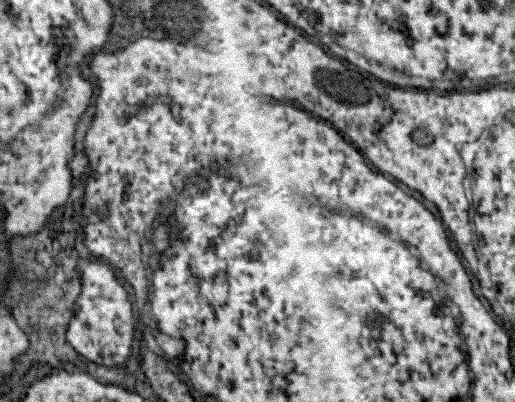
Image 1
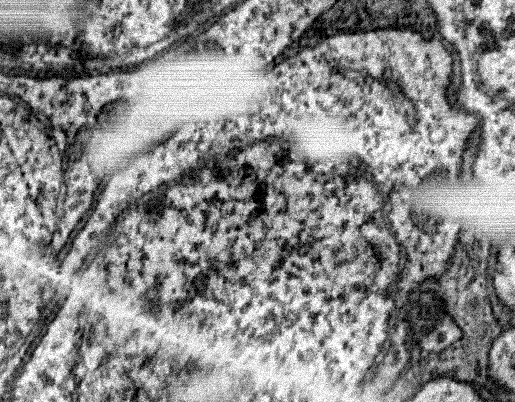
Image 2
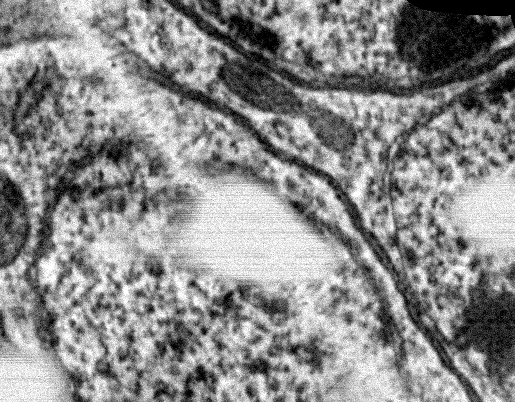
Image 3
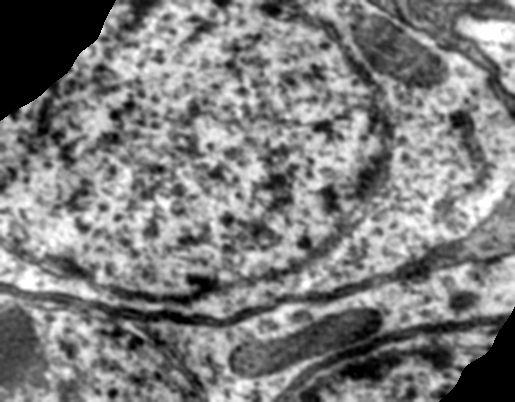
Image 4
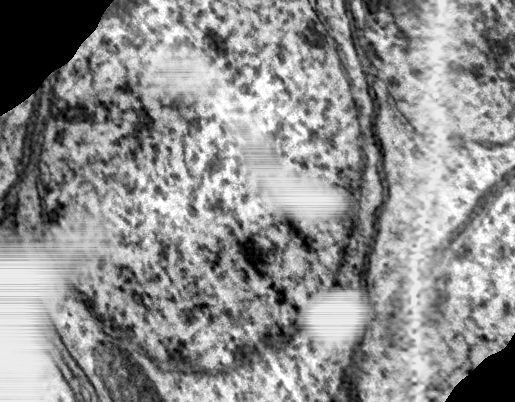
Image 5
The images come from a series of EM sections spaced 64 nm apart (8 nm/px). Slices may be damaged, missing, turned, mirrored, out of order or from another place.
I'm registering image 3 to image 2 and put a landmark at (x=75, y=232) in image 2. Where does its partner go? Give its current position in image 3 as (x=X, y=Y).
(x=376, y=247)

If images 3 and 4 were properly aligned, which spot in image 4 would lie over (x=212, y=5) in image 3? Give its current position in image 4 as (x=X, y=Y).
(x=431, y=353)

